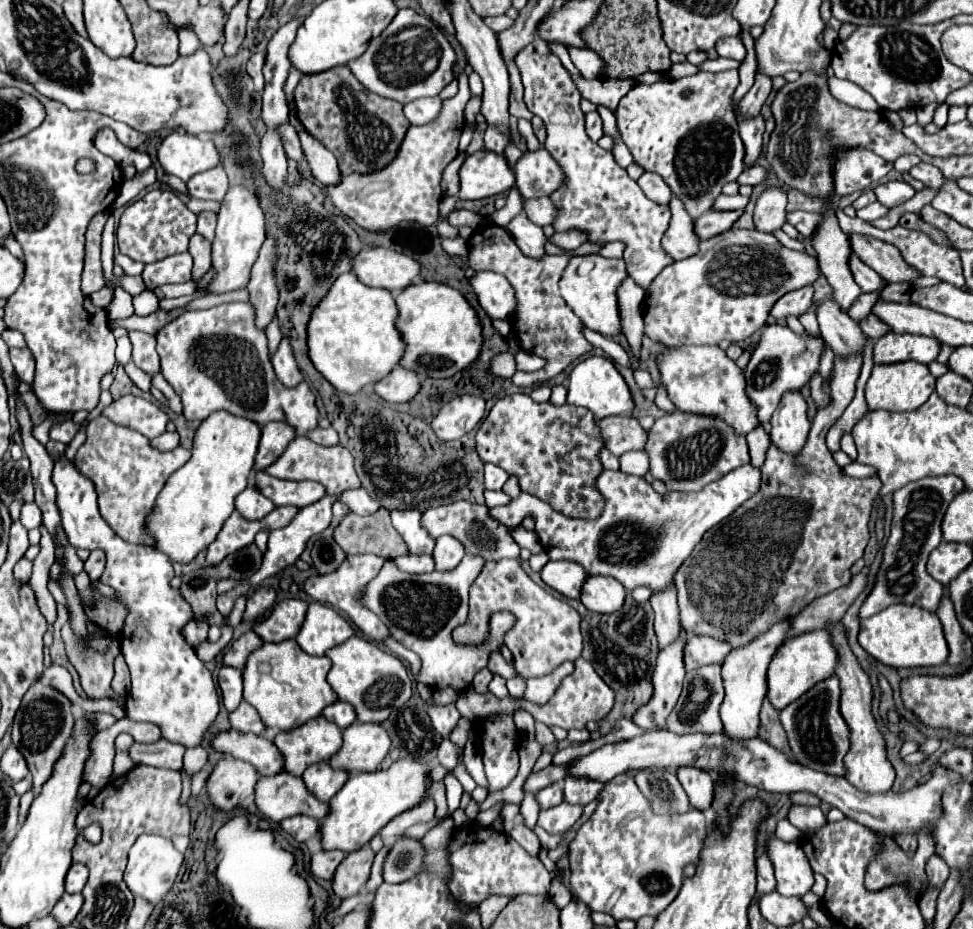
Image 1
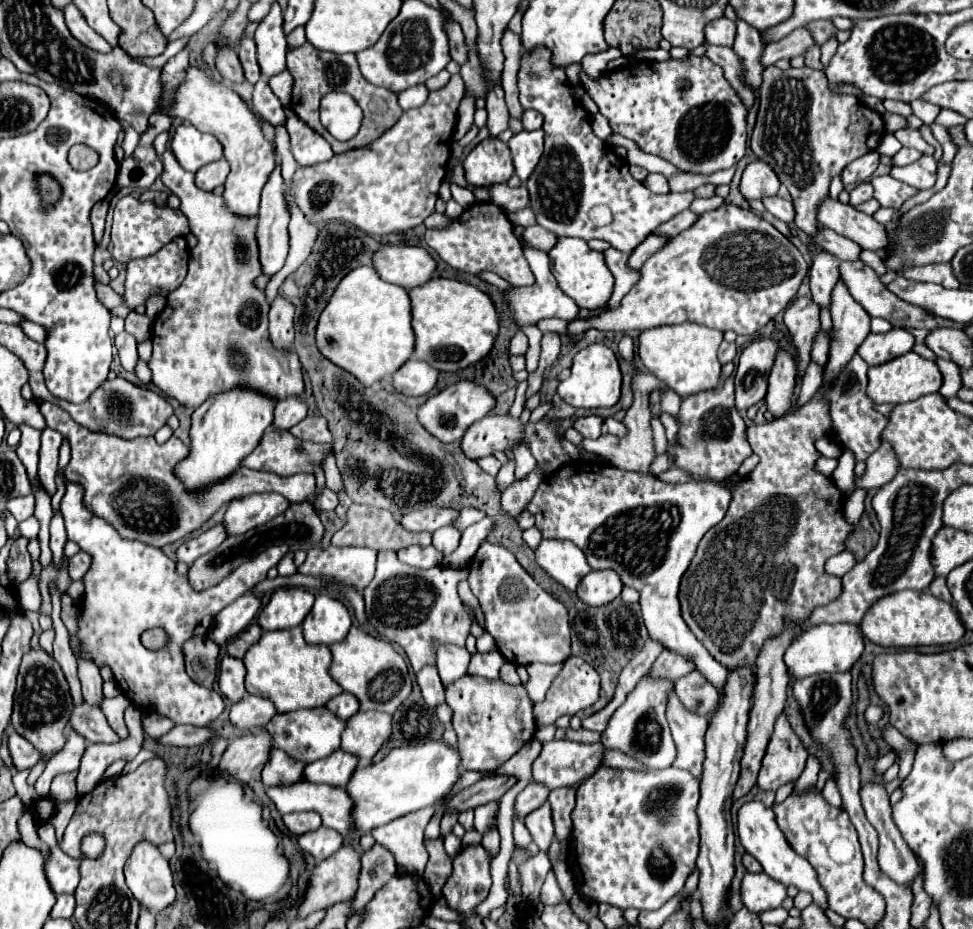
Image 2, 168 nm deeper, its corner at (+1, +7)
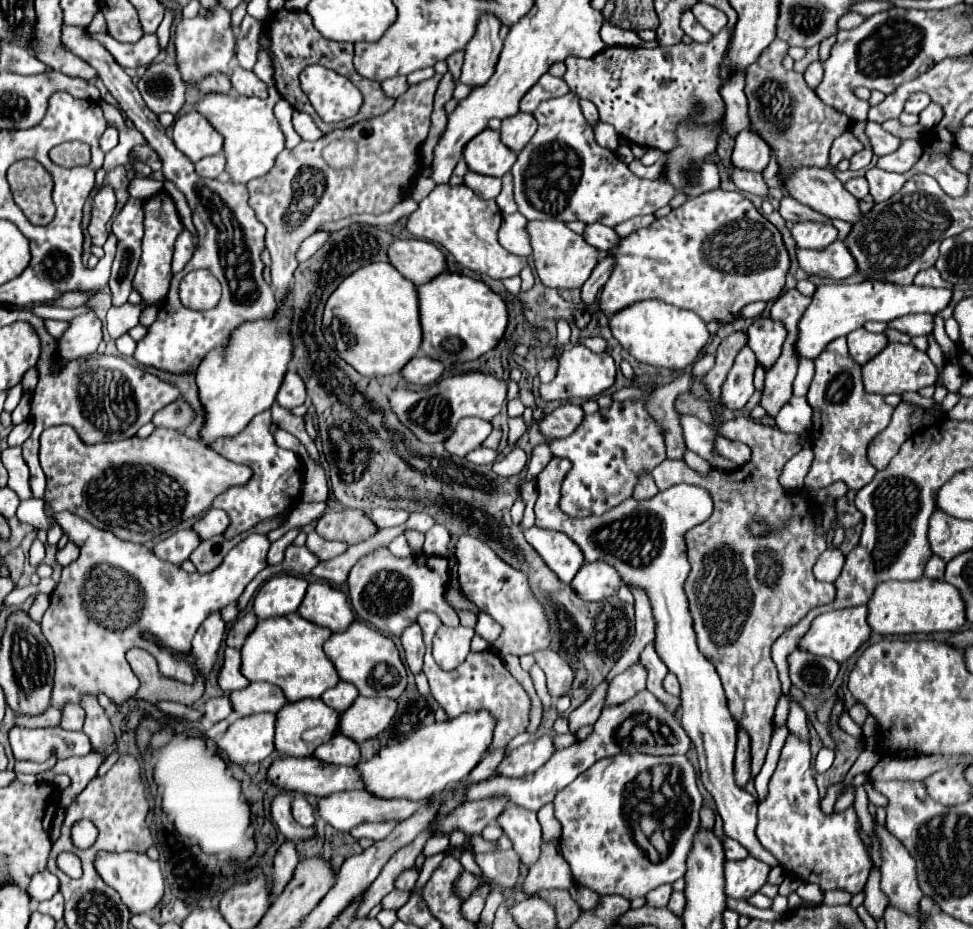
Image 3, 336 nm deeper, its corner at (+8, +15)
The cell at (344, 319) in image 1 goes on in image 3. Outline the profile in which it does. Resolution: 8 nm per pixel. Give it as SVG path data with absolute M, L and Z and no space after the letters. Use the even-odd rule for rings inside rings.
M369 263L341 281L327 299L323 335L357 373L367 377L399 373L419 351L421 325L415 285L389 263Z

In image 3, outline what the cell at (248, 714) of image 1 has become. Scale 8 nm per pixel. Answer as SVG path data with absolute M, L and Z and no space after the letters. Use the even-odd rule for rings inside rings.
M251 683L245 689L233 691L229 697L231 697L233 711L239 717L265 713L265 711L277 713L287 703L281 689L277 689L275 685L269 685L269 683Z

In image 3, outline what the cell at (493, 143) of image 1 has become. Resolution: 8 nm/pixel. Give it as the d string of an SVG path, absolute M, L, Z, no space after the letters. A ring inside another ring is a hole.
M493 13L479 15L477 31L465 47L465 63L459 77L461 83L469 87L479 87L491 79L493 69L499 61L499 53L503 49L499 29L501 21Z

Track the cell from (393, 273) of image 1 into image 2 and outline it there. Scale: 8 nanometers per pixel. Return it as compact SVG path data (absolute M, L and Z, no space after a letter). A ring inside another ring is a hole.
M386 245L374 255L374 267L384 281L414 289L432 277L436 261L424 247Z

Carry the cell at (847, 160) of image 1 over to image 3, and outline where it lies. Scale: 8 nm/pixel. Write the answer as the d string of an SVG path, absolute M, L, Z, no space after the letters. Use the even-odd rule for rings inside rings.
M859 151L859 153L855 153L853 157L851 157L851 169L853 171L859 171L859 169L863 169L863 167L867 167L869 165L869 161L871 161L871 151Z

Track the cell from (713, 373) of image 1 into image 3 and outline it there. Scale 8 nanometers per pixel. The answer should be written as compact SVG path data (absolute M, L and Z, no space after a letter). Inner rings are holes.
M639 301L637 305L615 313L609 319L609 325L613 337L637 361L653 367L665 367L671 371L683 371L693 365L711 337L707 323L697 313L661 301Z

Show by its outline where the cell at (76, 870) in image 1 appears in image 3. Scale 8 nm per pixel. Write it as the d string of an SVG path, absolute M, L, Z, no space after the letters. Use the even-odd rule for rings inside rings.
M45 869L45 871L33 875L27 891L29 891L29 895L33 899L33 907L35 907L37 903L53 897L59 891L59 879L57 879L57 875L53 875Z

